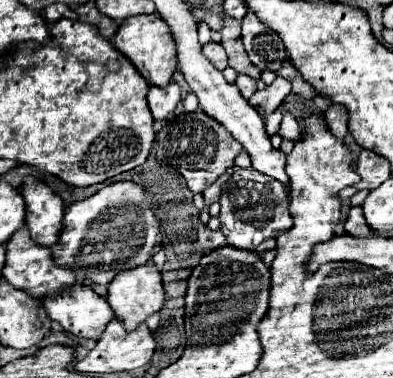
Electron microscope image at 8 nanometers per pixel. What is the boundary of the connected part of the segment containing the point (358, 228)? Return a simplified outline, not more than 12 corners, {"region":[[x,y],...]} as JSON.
{"region":[[361,206],[351,208],[345,232],[353,236],[373,236]]}

